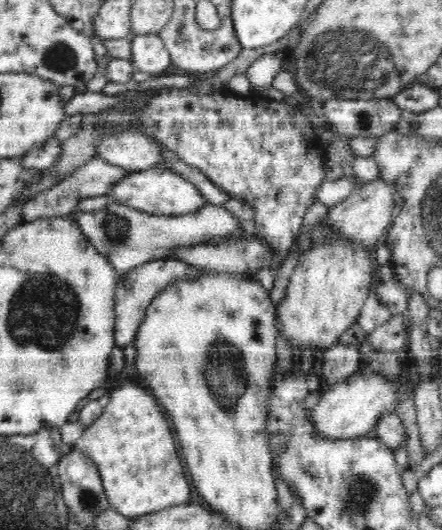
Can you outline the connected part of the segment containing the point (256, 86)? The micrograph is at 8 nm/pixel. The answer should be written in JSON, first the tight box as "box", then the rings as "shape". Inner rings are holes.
{"box":[245,53,283,94],"shape":[[[267,53],[257,57],[249,69],[245,71],[245,76],[251,82],[250,87],[253,94],[260,94],[263,89],[269,89],[273,85],[275,77],[282,71],[283,56],[281,53]]]}

